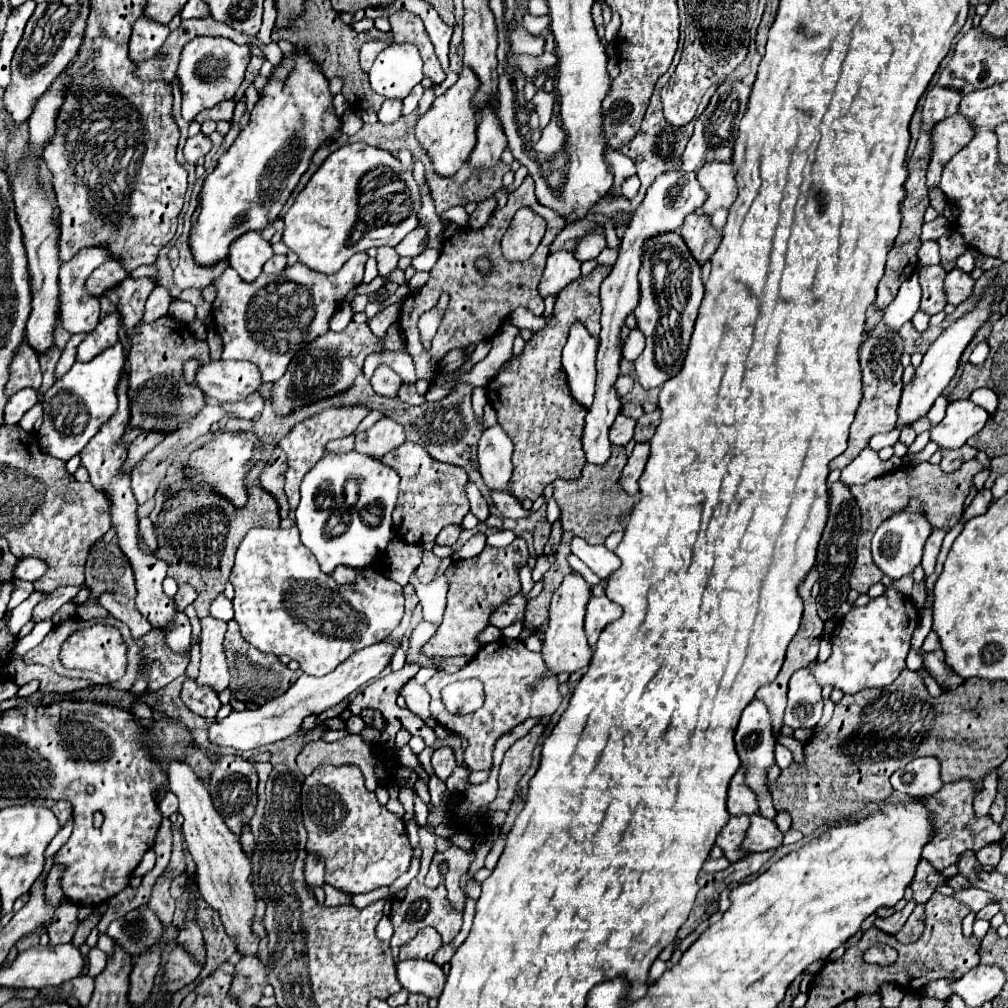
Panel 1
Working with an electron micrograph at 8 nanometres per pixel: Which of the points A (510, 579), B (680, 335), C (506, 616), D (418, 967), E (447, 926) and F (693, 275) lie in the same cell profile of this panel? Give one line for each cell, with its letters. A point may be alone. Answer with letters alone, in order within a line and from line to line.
A
B F
C
D
E

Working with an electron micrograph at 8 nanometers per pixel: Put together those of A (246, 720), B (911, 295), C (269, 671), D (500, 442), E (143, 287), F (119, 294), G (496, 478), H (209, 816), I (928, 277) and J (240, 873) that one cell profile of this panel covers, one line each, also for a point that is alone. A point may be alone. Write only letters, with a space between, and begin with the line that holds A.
A
B
C
D G
E F
H J
I

